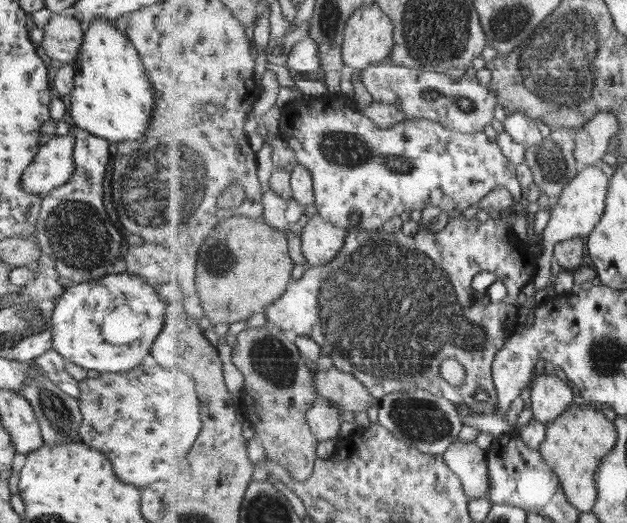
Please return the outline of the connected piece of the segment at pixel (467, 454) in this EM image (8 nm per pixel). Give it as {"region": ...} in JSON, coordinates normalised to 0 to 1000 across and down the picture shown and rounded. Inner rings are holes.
{"region":[[[726,841],[707,868],[713,889],[735,914],[750,954],[781,950],[778,864],[758,845]]]}

